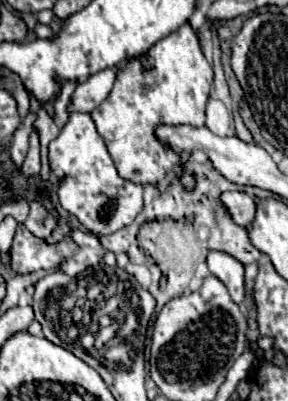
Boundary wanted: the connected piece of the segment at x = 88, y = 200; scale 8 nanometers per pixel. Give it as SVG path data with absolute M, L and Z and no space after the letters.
M70 114L60 136L50 144L50 166L58 178L60 206L76 216L92 234L112 234L130 224L142 210L142 186L124 180L116 172L90 114Z

